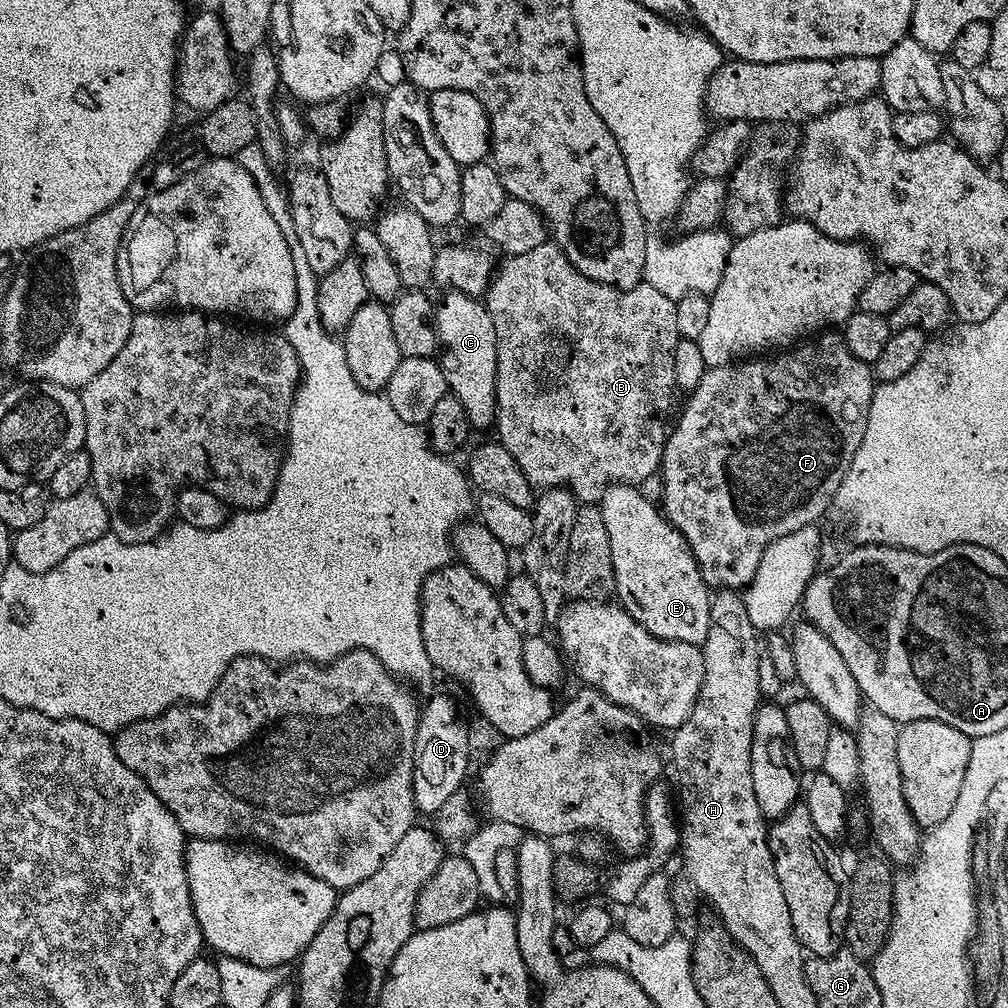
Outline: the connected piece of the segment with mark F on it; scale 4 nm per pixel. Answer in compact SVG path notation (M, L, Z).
M828 330L791 350L781 351L771 358L749 358L743 362L709 368L702 374L702 382L687 397L688 405L680 416L680 421L668 433L664 444L662 461L662 511L668 521L683 534L694 558L700 567L700 573L709 589L744 590L747 589L758 570L763 552L775 540L793 534L803 527L817 523L820 515L829 511L832 499L836 497L842 478L858 450L862 446L862 434L866 434L868 411L874 391L874 373L871 367L850 352L843 335L836 330Z

